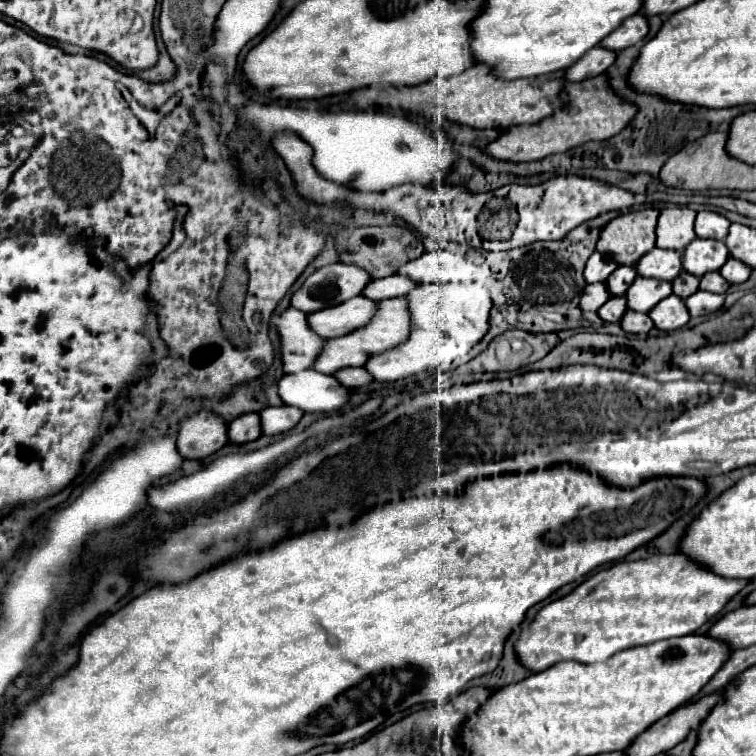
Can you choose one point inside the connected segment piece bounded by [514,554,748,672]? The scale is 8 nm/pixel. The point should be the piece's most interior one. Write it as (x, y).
(630, 604)

